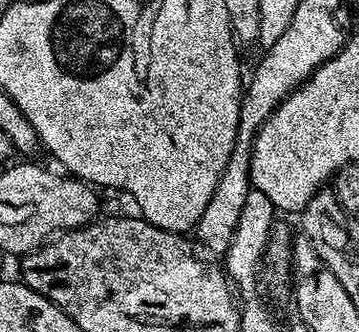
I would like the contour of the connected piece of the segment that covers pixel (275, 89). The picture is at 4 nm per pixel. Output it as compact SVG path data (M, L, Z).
M288 30L277 42L266 48L263 60L255 67L251 75L251 84L246 84L239 104L239 128L235 138L235 147L231 150L231 156L227 162L227 168L215 187L210 201L199 217L197 232L203 247L207 251L219 257L226 256L230 247L231 238L234 237L238 219L241 217L242 206L245 205L247 192L251 186L251 149L255 146L255 138L259 130L265 125L284 99L296 90L303 82L310 78L311 72L324 62L325 55L320 48L314 45L303 47L303 39L295 32Z

